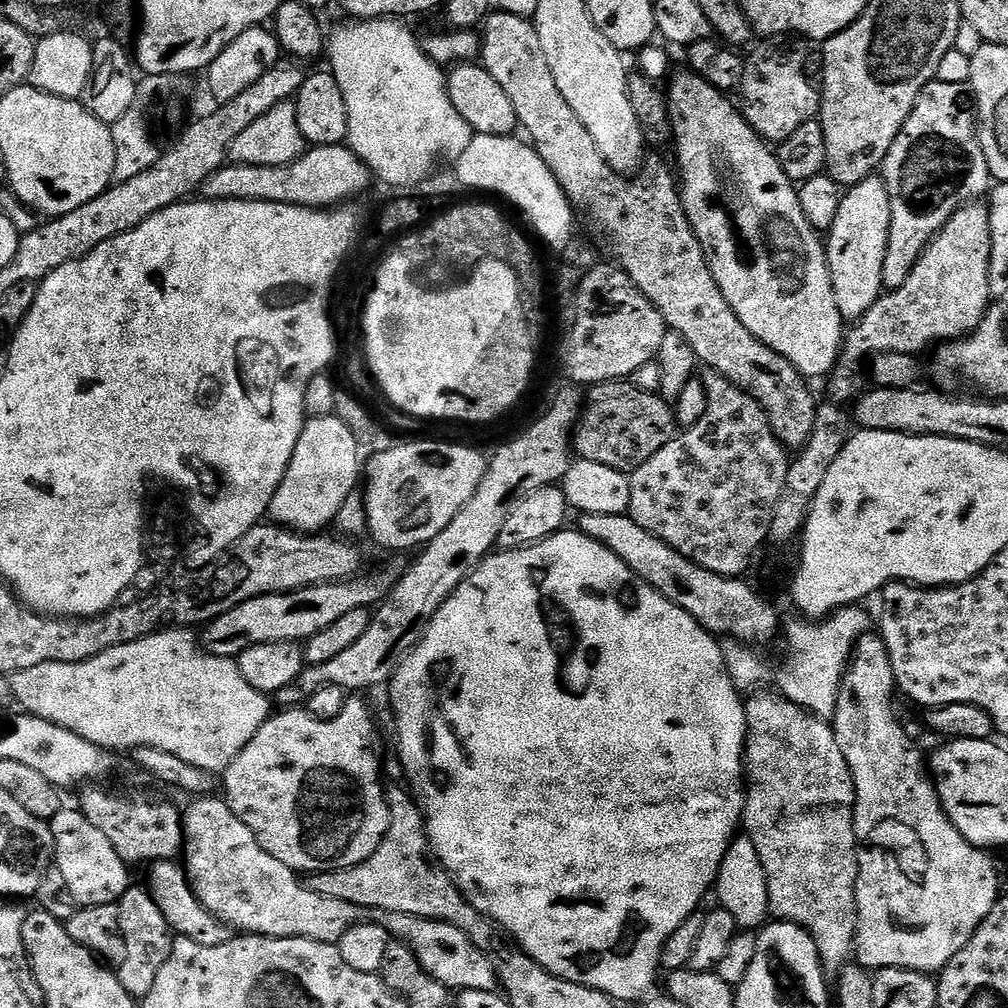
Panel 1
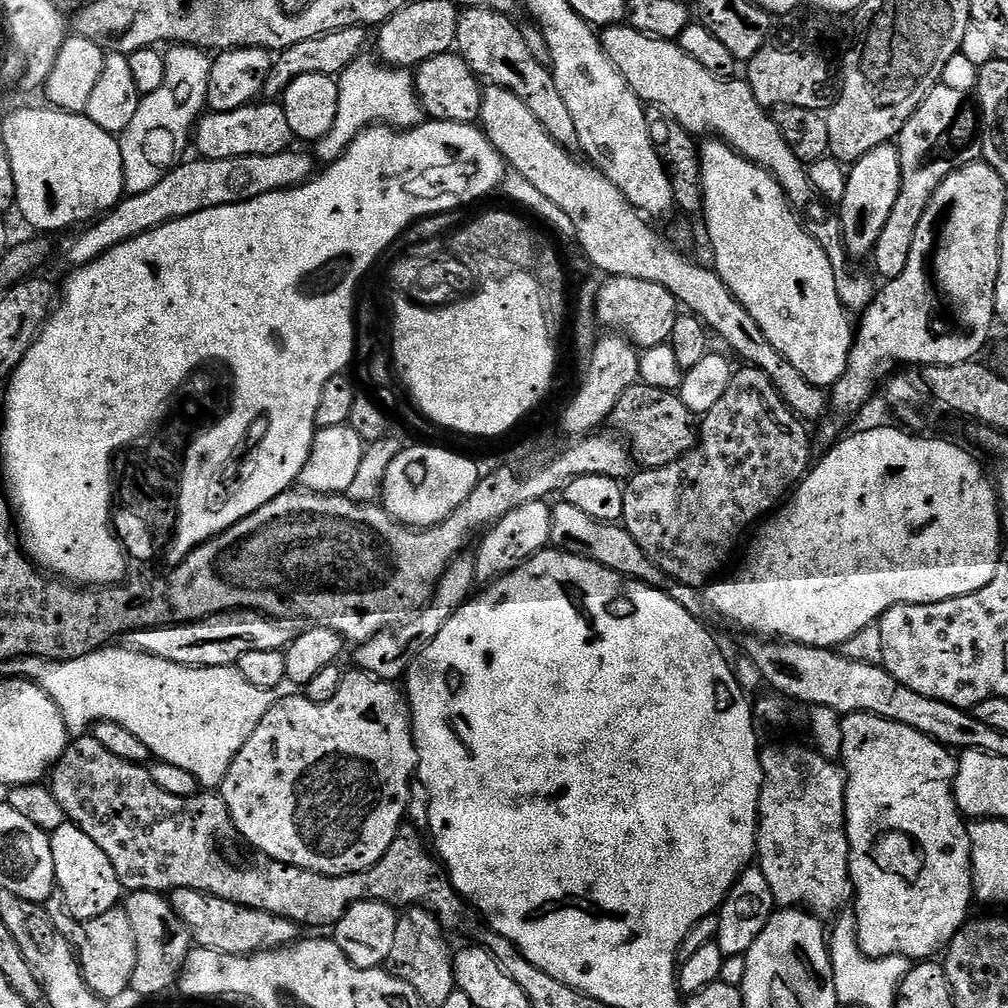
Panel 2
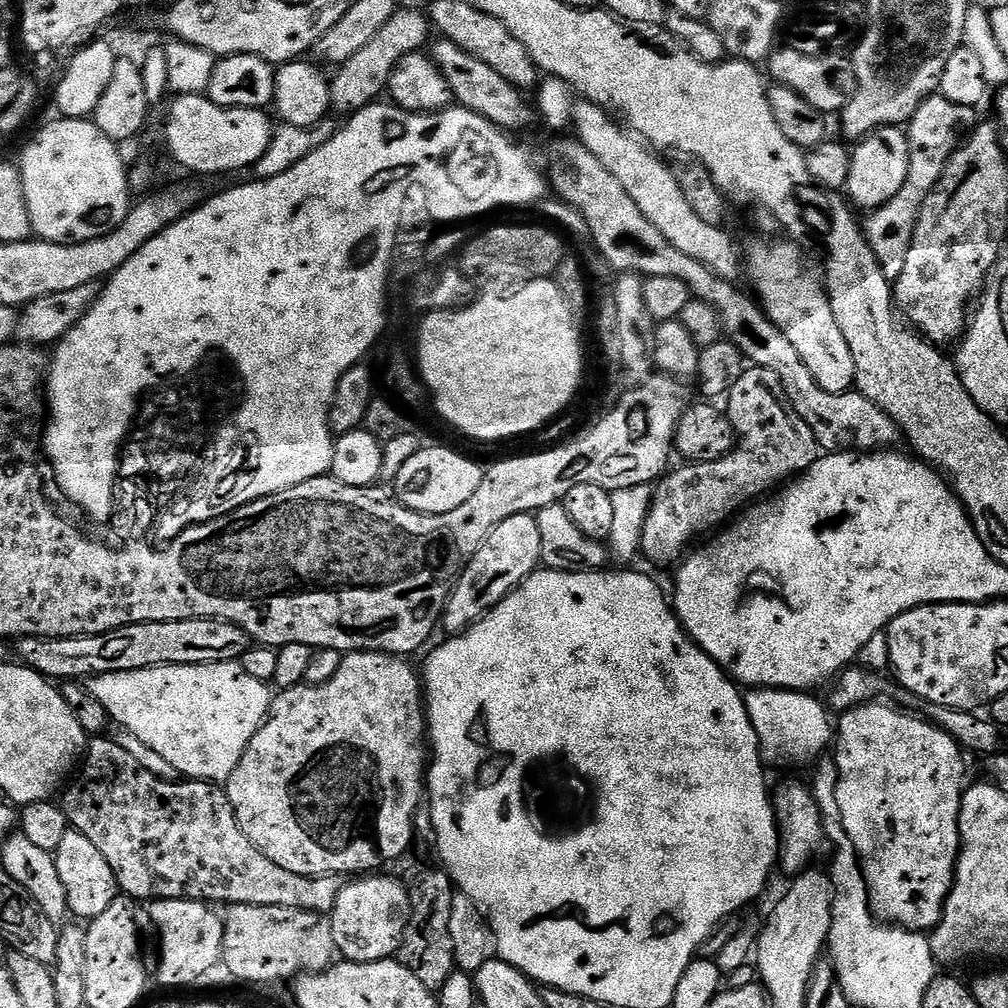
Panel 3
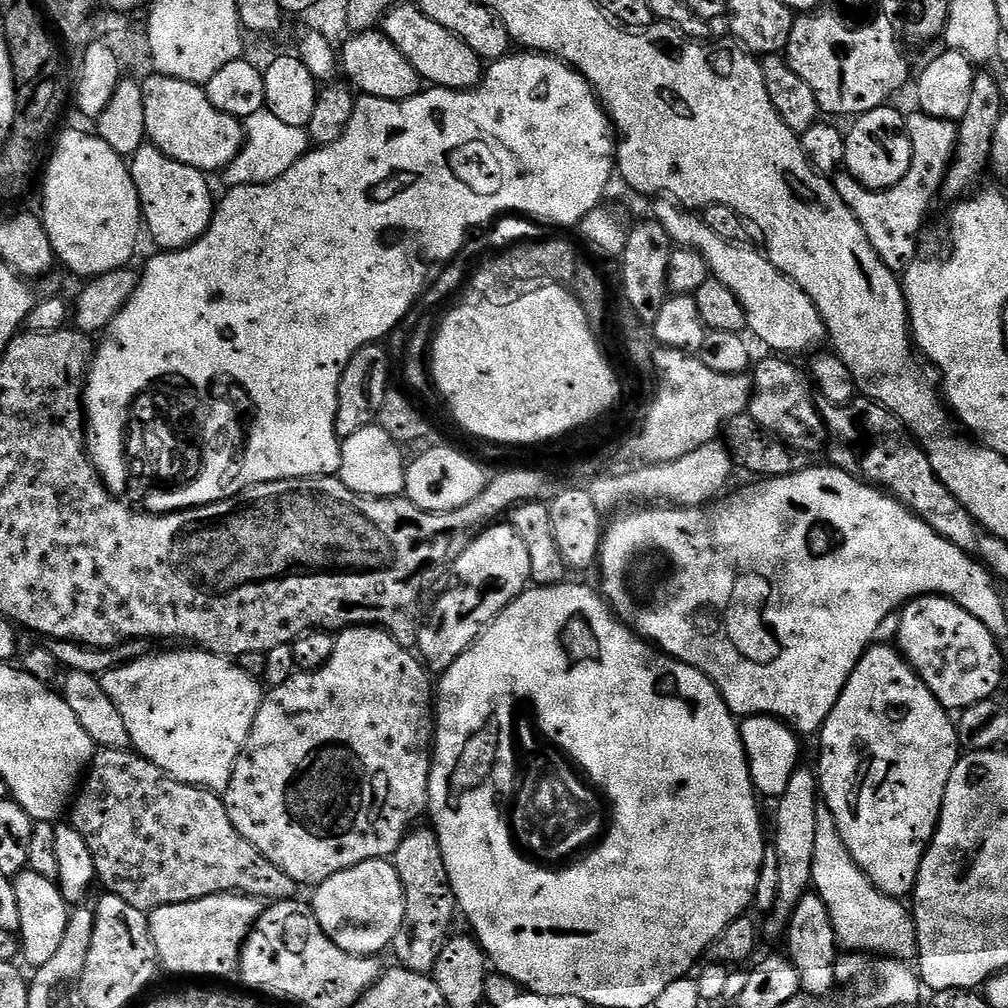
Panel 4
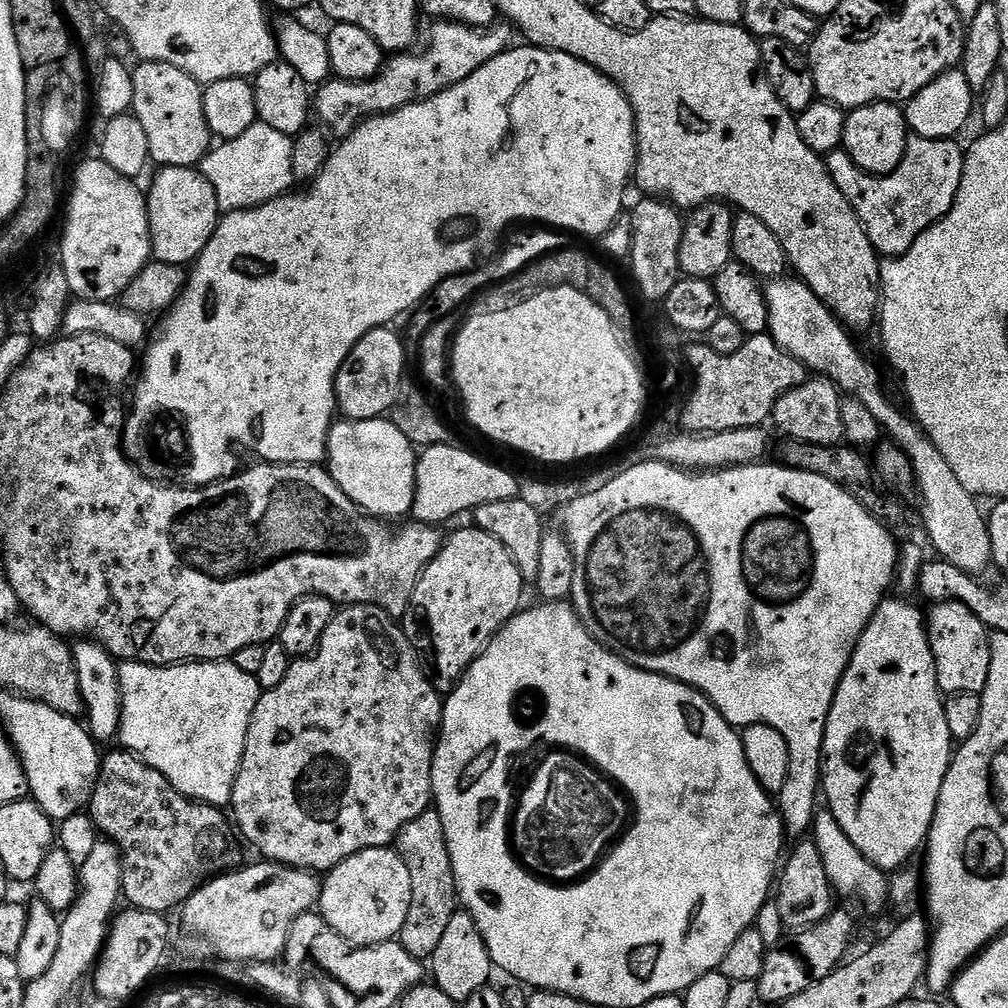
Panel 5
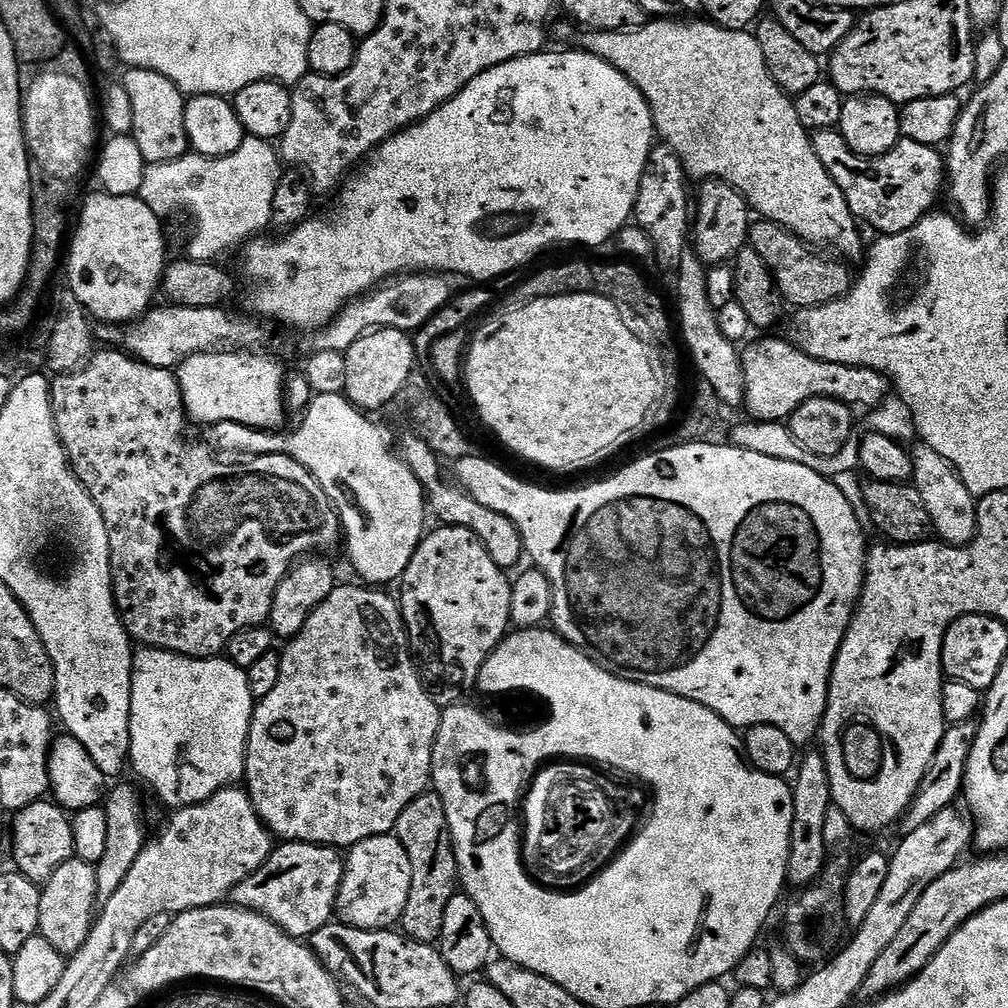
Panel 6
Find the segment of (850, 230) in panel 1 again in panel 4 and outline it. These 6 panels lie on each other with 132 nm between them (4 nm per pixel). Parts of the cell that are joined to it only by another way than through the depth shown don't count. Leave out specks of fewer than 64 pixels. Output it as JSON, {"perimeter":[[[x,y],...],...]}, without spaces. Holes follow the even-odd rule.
{"perimeter":[[[892,107],[875,108],[855,117],[851,121],[852,129],[847,129],[844,138],[846,142],[844,168],[863,188],[873,192],[881,192],[883,188],[902,182],[902,178],[906,178],[906,170],[910,170],[912,143],[905,131],[906,116]]]}

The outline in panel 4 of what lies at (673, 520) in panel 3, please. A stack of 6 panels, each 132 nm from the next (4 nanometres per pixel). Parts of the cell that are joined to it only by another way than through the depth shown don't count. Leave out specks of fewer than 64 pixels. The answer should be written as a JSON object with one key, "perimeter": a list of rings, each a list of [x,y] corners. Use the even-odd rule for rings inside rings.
{"perimeter":[[[768,354],[765,360],[755,361],[751,373],[752,400],[748,403],[748,412],[767,432],[779,436],[788,447],[798,452],[815,454],[828,443],[828,427],[820,417],[818,396],[809,373],[788,360],[791,359],[780,354]]]}

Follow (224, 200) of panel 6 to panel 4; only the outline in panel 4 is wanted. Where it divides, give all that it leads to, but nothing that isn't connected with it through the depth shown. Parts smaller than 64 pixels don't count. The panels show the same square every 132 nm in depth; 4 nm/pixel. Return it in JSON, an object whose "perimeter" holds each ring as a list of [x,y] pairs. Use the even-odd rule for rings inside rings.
{"perimeter":[[[267,107],[258,110],[258,114],[250,114],[244,121],[244,145],[242,150],[223,169],[225,185],[237,188],[243,184],[269,184],[274,178],[286,174],[294,162],[298,162],[310,151],[308,129],[298,126],[286,126],[276,115],[270,114]]]}

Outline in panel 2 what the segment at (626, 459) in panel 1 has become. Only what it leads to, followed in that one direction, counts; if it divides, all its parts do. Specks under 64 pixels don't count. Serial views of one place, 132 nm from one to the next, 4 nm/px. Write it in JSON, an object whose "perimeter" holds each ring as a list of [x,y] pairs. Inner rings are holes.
{"perimeter":[[[634,383],[622,398],[618,398],[618,406],[614,406],[610,417],[615,431],[630,445],[632,459],[641,469],[661,468],[670,466],[670,462],[680,460],[691,448],[696,447],[698,439],[698,417],[690,410],[686,410],[686,402],[682,402],[679,395],[666,390],[654,390],[654,386]]]}

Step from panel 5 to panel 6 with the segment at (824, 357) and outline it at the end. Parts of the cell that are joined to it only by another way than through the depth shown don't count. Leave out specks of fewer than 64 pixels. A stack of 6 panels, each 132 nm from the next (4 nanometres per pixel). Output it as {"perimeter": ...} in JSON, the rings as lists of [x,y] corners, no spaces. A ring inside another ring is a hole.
{"perimeter":[[[921,443],[910,452],[912,458],[912,487],[918,490],[922,497],[922,503],[926,505],[926,511],[930,514],[933,533],[943,543],[953,546],[967,546],[976,538],[976,505],[977,497],[960,481],[956,469],[952,464],[942,458],[936,450],[930,450],[930,446]]]}

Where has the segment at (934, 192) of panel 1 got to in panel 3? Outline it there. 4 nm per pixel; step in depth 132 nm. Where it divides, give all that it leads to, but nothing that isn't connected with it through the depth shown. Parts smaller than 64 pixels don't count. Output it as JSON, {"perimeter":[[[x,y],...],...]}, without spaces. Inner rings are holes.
{"perimeter":[[[933,94],[923,100],[918,110],[908,121],[908,149],[910,150],[910,170],[906,174],[906,182],[902,182],[902,190],[890,198],[880,208],[871,209],[862,220],[864,237],[868,239],[870,250],[874,250],[874,258],[878,258],[878,266],[882,266],[882,274],[886,274],[889,282],[895,282],[906,267],[906,254],[910,254],[910,246],[914,238],[914,226],[918,222],[918,214],[934,186],[942,178],[948,165],[948,159],[955,154],[962,143],[962,137],[973,127],[977,109],[957,102],[948,101],[941,94]]]}

